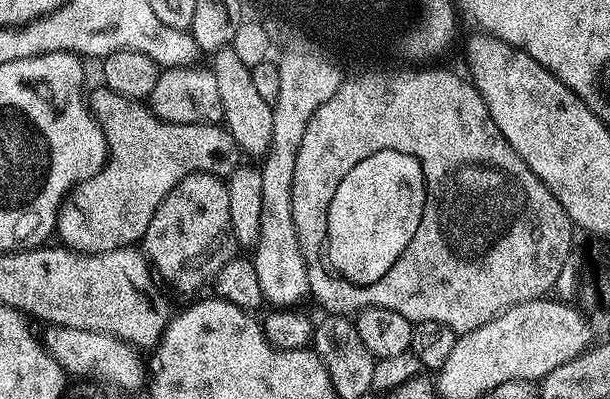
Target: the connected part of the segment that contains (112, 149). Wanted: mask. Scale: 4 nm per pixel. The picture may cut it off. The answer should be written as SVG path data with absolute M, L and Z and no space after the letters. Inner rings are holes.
M99 88L88 94L90 111L100 124L106 137L106 163L96 176L82 182L70 191L70 197L58 211L56 234L61 245L79 250L81 254L103 254L119 250L125 246L133 247L141 243L146 235L146 225L156 208L190 174L214 174L223 180L240 165L240 151L230 131L221 125L176 124L165 122L157 117L145 101L125 98L116 92Z

